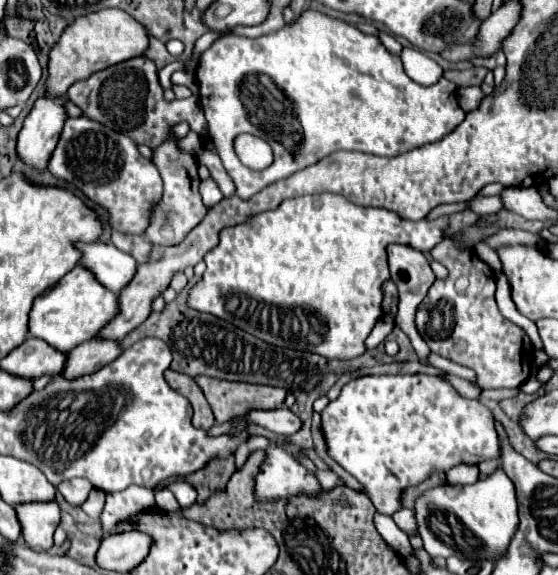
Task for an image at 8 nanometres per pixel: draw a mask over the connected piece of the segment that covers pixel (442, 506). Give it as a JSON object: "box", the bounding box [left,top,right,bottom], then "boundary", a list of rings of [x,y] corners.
{"box":[416,469,518,559],"boundary":[[[498,469],[490,477],[472,485],[440,483],[424,491],[416,503],[418,535],[430,557],[460,557],[460,559],[498,559],[506,553],[508,543],[518,525],[518,503],[514,485],[508,475]]]}

